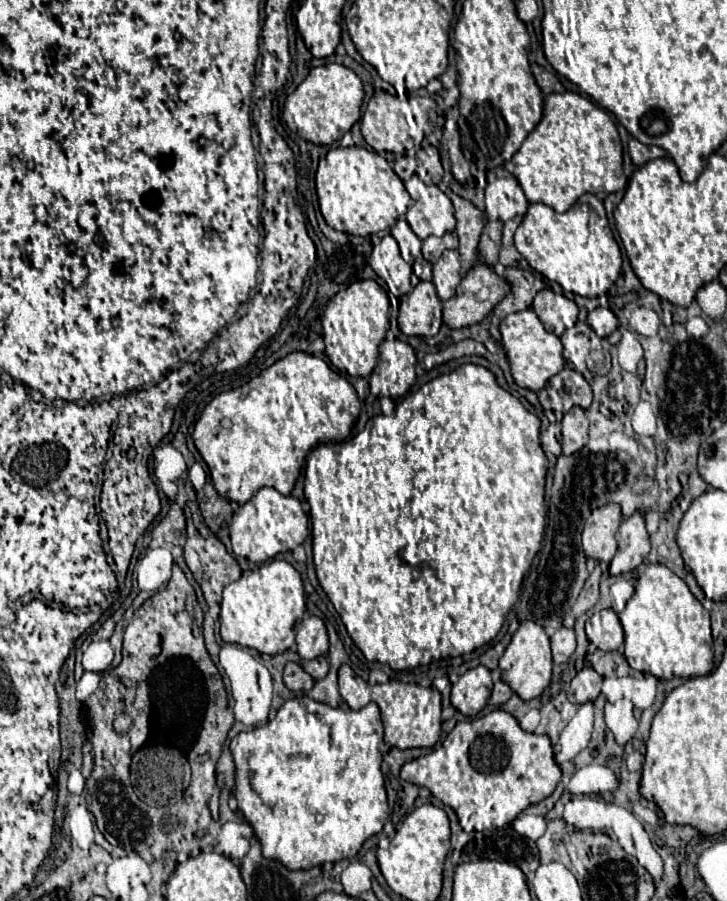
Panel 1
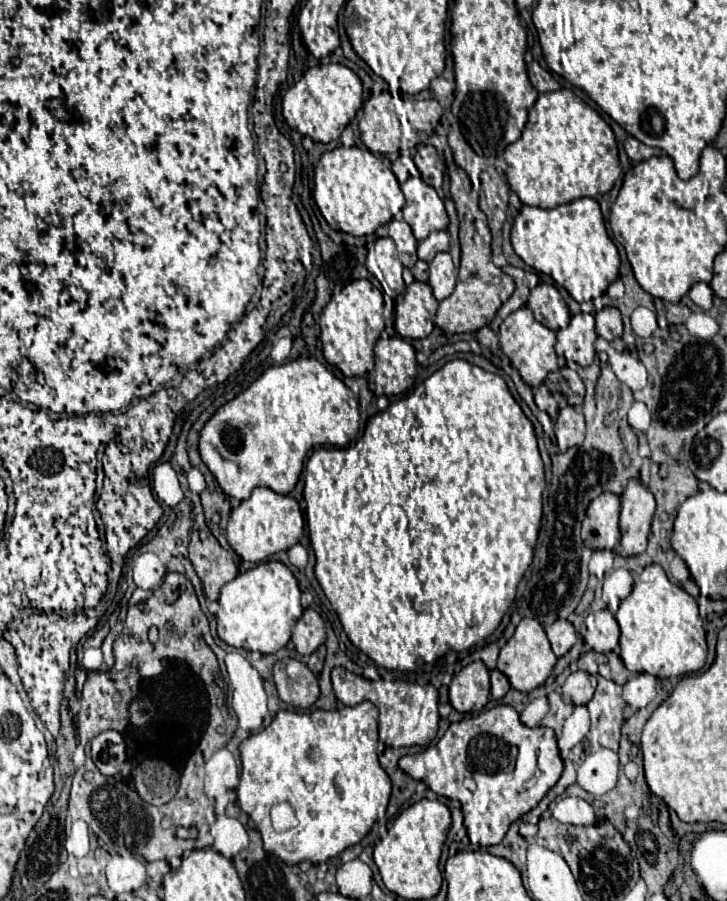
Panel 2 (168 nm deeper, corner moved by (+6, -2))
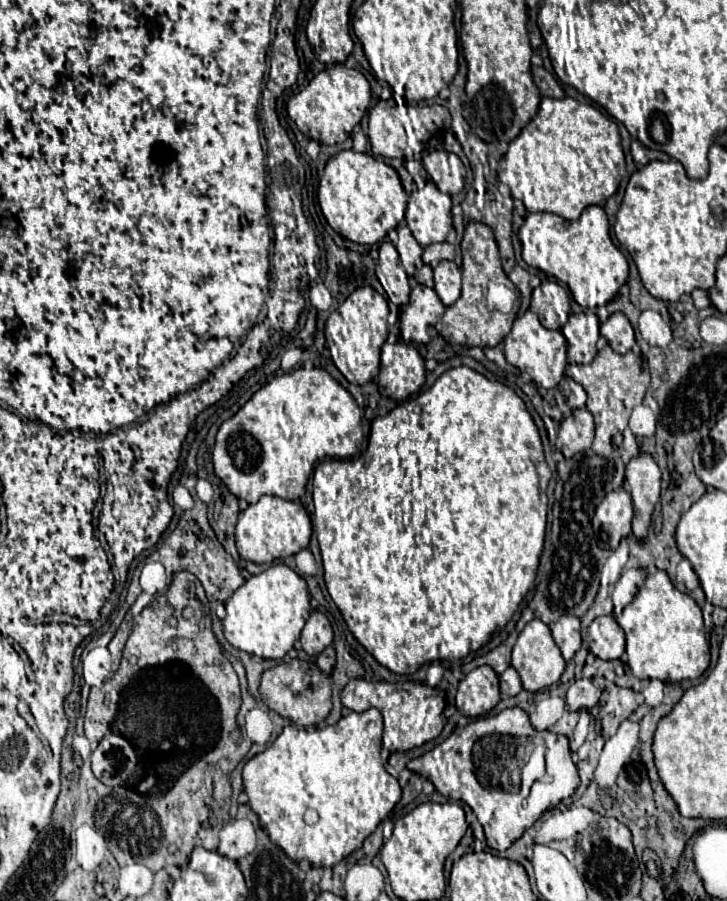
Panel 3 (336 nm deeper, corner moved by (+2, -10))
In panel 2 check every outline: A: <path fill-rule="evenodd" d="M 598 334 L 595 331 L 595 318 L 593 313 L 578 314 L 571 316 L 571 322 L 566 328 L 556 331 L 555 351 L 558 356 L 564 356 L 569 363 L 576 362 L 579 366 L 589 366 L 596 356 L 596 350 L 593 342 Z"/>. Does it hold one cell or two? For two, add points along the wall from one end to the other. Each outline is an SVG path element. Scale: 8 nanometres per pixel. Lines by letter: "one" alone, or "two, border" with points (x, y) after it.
A: one

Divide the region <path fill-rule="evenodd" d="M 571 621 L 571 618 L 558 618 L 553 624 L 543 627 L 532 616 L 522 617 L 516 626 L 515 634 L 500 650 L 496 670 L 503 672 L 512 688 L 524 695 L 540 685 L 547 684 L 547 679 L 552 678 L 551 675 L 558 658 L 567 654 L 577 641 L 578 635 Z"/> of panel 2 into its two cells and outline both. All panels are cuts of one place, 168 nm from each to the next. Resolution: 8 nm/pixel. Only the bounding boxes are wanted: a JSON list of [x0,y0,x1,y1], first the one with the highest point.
[[496,616,558,695],[544,618,578,658]]

